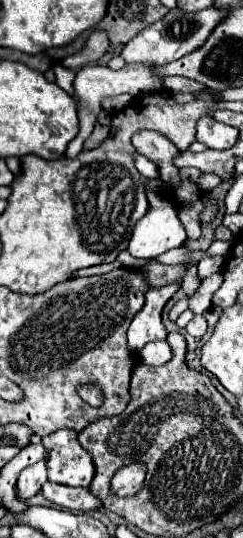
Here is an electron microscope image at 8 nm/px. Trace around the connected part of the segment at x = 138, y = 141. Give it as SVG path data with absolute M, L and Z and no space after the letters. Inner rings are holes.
M143 130L133 136L133 146L137 148L139 154L143 154L145 158L149 158L157 164L163 182L179 184L179 180L181 180L179 168L173 166L173 158L179 154L179 148L171 140L167 140L159 132Z

